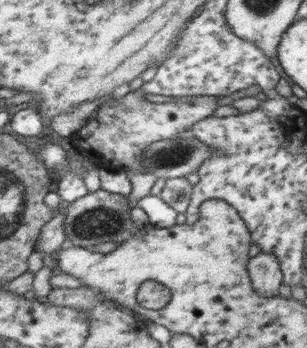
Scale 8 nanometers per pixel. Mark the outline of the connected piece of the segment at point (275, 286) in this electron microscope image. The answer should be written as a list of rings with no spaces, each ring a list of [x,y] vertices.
[[[258,254],[247,263],[252,288],[261,296],[279,296],[281,290],[282,272],[279,260],[274,254]]]

